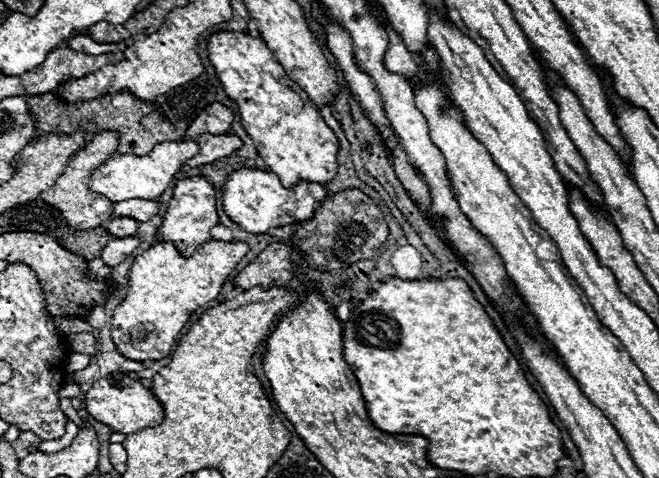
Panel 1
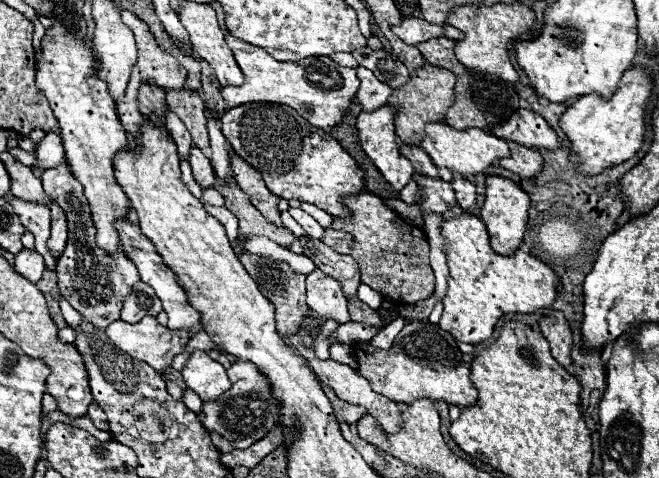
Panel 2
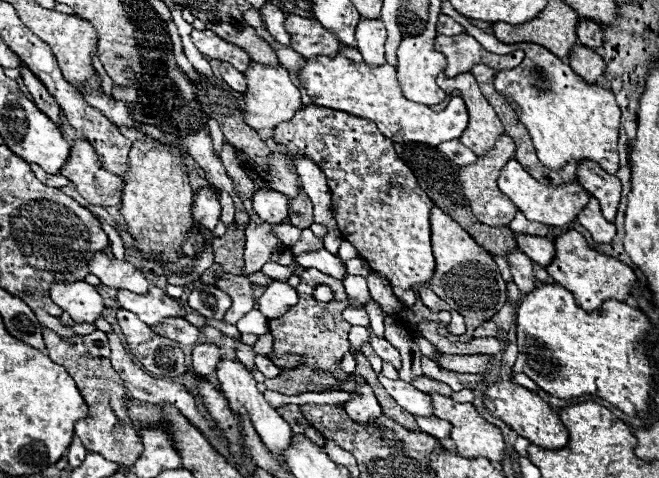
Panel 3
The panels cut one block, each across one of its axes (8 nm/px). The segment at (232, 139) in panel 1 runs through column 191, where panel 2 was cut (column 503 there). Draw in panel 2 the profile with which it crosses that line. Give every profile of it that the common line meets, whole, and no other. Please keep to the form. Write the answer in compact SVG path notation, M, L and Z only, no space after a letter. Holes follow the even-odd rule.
M508 142L508 146L510 146L510 158L504 158L504 162L500 162L506 170L512 170L520 178L534 178L544 170L544 160L540 152L524 148L516 142Z

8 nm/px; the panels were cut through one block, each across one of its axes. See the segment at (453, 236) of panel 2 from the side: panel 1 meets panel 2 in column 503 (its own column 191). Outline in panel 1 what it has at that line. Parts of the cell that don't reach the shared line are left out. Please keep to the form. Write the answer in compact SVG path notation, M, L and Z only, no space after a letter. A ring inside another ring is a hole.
M208 240L194 256L184 258L172 242L154 244L142 252L130 268L128 296L120 302L112 316L112 340L120 354L130 360L160 360L166 358L190 316L206 302L214 300L232 274L236 264L246 256L246 242Z

